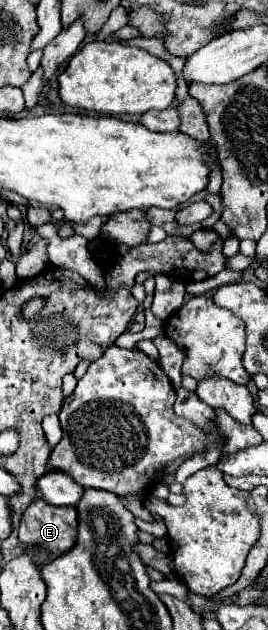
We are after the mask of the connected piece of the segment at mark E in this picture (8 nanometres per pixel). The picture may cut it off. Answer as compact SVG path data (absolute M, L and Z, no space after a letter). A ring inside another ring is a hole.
M36 499L20 519L20 543L38 553L60 555L70 551L76 541L76 509L54 507Z

